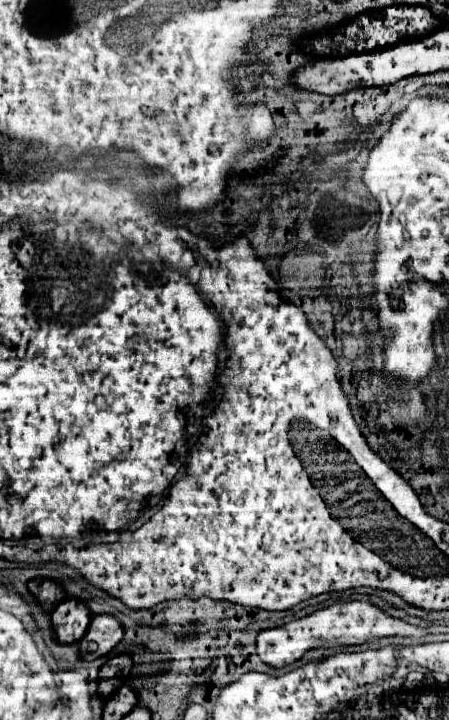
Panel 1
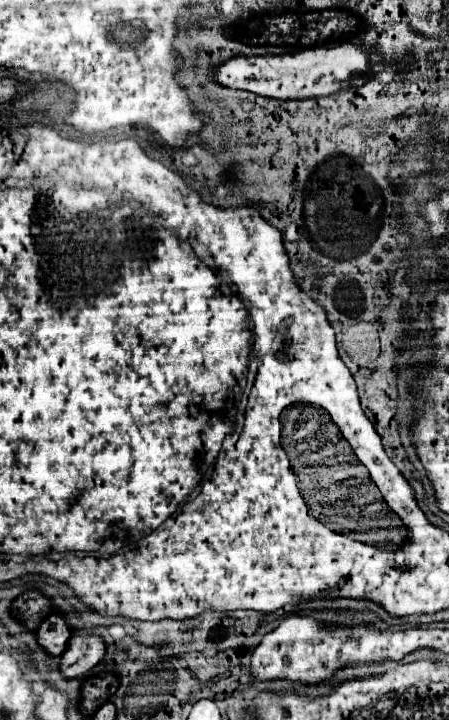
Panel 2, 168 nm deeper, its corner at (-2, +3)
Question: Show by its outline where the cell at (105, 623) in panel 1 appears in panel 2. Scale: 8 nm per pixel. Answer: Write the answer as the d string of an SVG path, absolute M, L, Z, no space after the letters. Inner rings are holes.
M74 632L68 648L60 656L60 672L66 680L84 678L104 656L104 642L98 636L86 636L84 632Z

